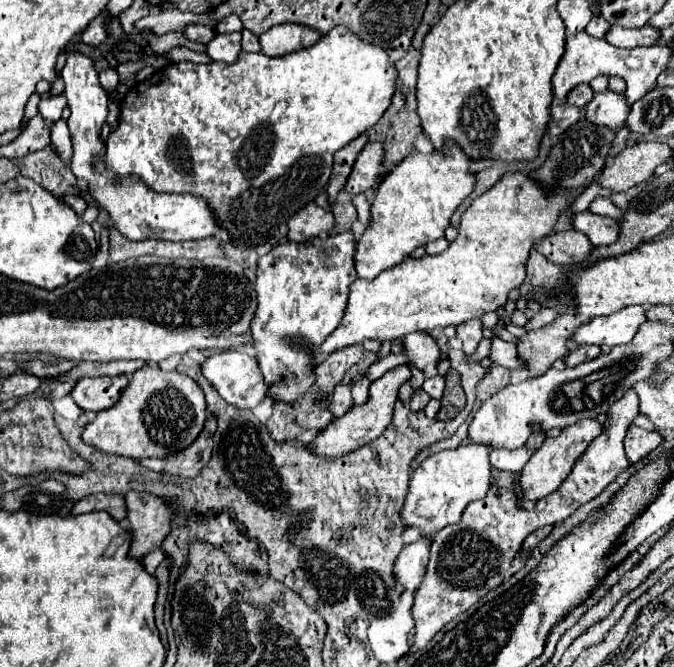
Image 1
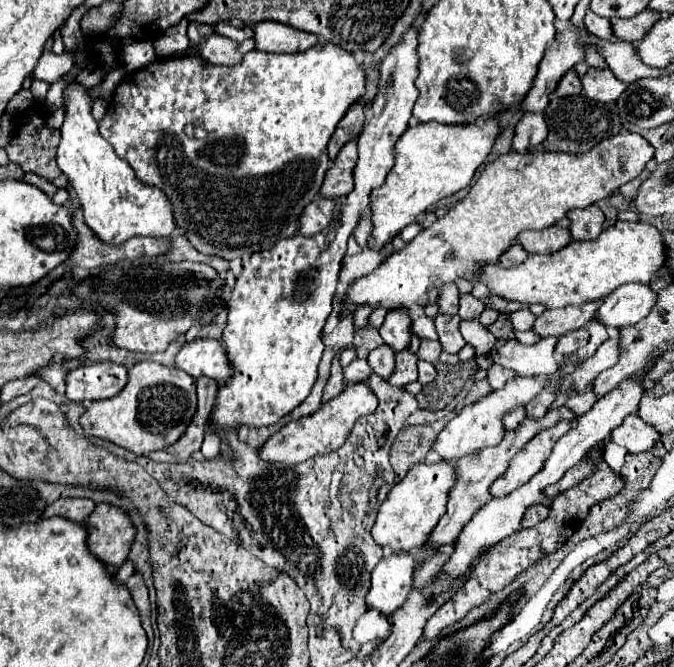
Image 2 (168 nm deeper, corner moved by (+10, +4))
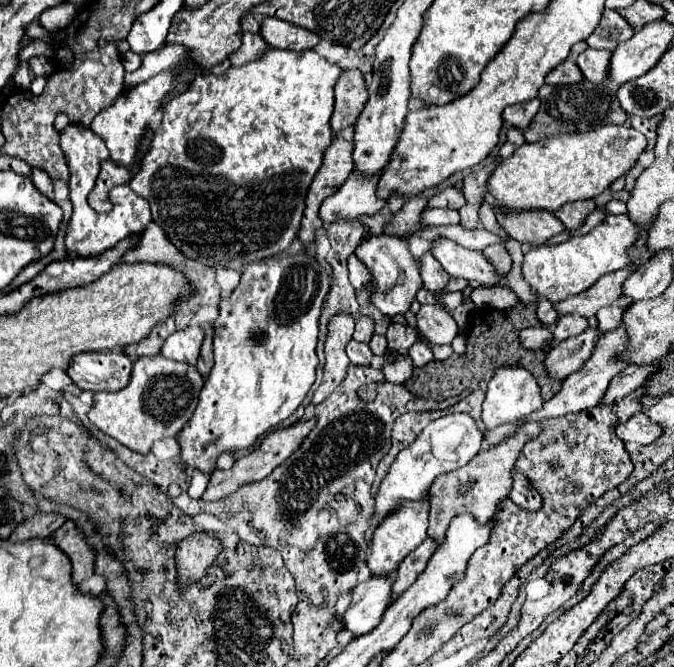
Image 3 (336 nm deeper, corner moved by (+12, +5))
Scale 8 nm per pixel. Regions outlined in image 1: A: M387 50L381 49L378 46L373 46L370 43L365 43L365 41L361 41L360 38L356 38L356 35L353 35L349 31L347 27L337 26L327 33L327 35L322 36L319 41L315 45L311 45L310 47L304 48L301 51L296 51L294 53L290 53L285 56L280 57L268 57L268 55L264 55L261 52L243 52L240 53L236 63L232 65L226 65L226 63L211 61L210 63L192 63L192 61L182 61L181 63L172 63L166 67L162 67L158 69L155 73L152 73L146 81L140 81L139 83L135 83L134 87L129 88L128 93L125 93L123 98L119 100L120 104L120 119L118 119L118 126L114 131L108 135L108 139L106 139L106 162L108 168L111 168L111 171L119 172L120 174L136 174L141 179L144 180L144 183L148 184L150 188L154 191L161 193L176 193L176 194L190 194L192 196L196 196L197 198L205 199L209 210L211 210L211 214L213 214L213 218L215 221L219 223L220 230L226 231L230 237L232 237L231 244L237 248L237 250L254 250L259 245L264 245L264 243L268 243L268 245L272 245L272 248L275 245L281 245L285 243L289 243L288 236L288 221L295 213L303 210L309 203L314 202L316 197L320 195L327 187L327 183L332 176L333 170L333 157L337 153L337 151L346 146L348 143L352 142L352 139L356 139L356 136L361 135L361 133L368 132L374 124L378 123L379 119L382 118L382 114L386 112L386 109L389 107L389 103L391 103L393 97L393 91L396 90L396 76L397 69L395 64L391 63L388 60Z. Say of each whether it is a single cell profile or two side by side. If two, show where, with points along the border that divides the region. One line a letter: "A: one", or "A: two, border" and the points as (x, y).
A: one

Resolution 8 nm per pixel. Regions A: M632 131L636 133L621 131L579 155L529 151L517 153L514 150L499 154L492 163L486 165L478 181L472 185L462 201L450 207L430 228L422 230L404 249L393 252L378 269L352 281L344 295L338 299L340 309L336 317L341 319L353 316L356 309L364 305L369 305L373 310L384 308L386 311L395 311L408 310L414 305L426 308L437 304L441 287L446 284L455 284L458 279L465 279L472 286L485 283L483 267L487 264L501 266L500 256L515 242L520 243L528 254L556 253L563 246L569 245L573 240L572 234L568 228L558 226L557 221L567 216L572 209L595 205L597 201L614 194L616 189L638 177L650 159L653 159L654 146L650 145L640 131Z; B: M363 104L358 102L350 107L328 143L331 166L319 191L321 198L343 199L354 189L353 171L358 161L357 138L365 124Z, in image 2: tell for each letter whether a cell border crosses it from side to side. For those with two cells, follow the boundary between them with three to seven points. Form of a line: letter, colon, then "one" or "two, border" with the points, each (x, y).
A: two, border (556, 224), (554, 223), (541, 229), (522, 230), (516, 237), (517, 241)
B: two, border (356, 140), (348, 140), (339, 149), (332, 162)

